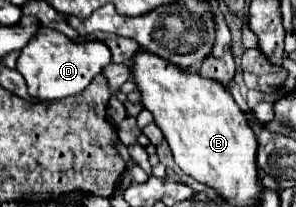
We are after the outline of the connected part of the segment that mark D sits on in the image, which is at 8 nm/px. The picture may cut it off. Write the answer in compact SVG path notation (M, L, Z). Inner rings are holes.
M41 27L39 33L21 49L21 55L17 59L17 71L25 77L31 97L37 97L41 101L55 101L81 93L93 81L93 77L99 75L103 67L109 63L111 51L105 43L101 41L75 43L55 29Z

